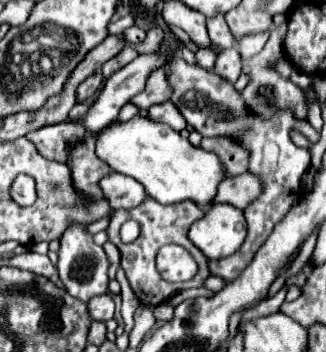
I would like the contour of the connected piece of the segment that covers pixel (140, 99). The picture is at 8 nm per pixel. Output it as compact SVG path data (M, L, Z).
M156 68L146 80L146 88L140 94L136 94L130 102L140 110L148 110L154 104L168 102L170 94L172 94L172 88L166 80L166 72L162 68Z

